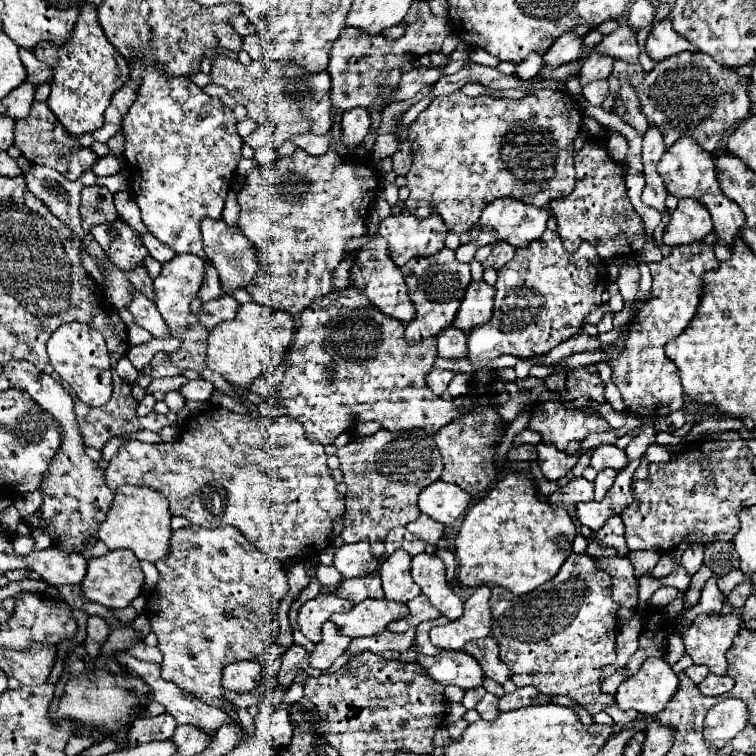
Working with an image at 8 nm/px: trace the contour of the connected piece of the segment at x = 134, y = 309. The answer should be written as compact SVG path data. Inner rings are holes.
M132 287L132 303L128 309L134 315L134 323L148 329L152 333L152 337L158 337L158 339L168 337L168 329L156 309L156 305L134 287Z

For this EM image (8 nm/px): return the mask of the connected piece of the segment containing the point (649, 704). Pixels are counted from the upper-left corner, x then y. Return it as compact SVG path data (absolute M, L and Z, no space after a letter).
M650 657L642 663L640 671L622 681L616 693L616 705L620 709L634 709L644 715L656 715L664 711L664 705L678 691L678 677L664 659Z

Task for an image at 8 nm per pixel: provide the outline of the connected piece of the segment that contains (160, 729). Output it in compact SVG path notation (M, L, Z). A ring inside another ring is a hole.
M162 713L158 717L140 717L128 729L128 745L126 747L136 747L136 745L148 743L148 741L172 739L176 725L178 723L168 713Z

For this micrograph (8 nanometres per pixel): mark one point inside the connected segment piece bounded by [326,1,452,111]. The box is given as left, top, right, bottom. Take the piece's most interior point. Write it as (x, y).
(359, 63)

